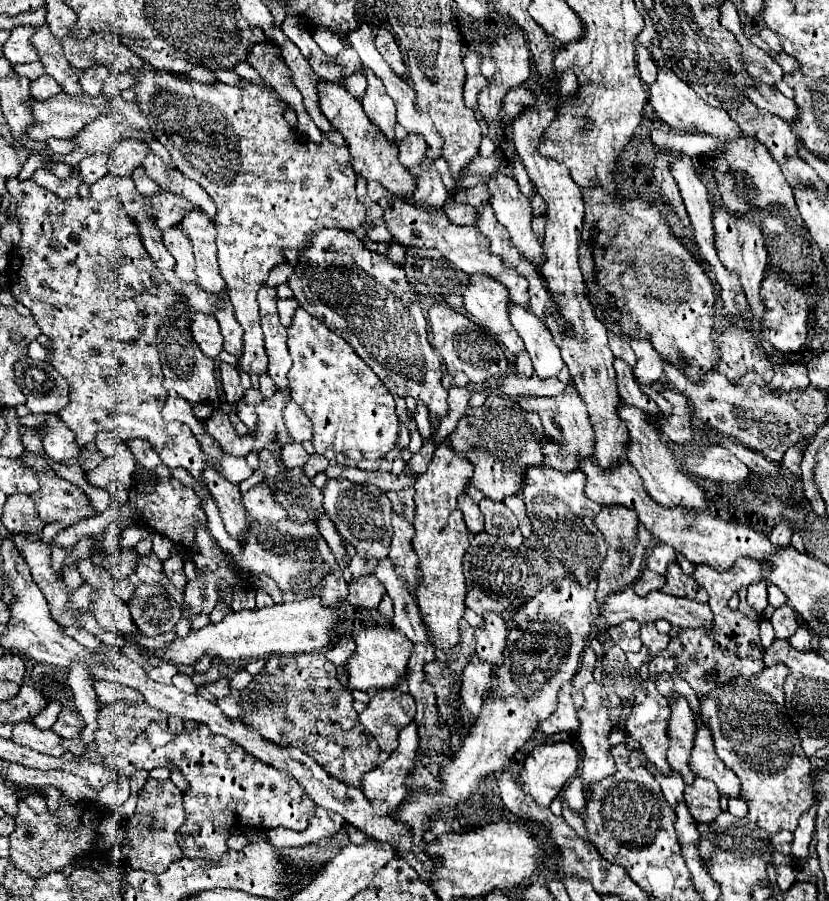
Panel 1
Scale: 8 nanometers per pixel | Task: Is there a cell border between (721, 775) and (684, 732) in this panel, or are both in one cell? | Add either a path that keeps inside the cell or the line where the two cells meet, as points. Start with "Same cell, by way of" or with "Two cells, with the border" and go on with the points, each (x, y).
Two cells, with the border (696, 776), (693, 772), (690, 772), (689, 759), (690, 750), (693, 748), (694, 738), (696, 732), (698, 731), (699, 724)

